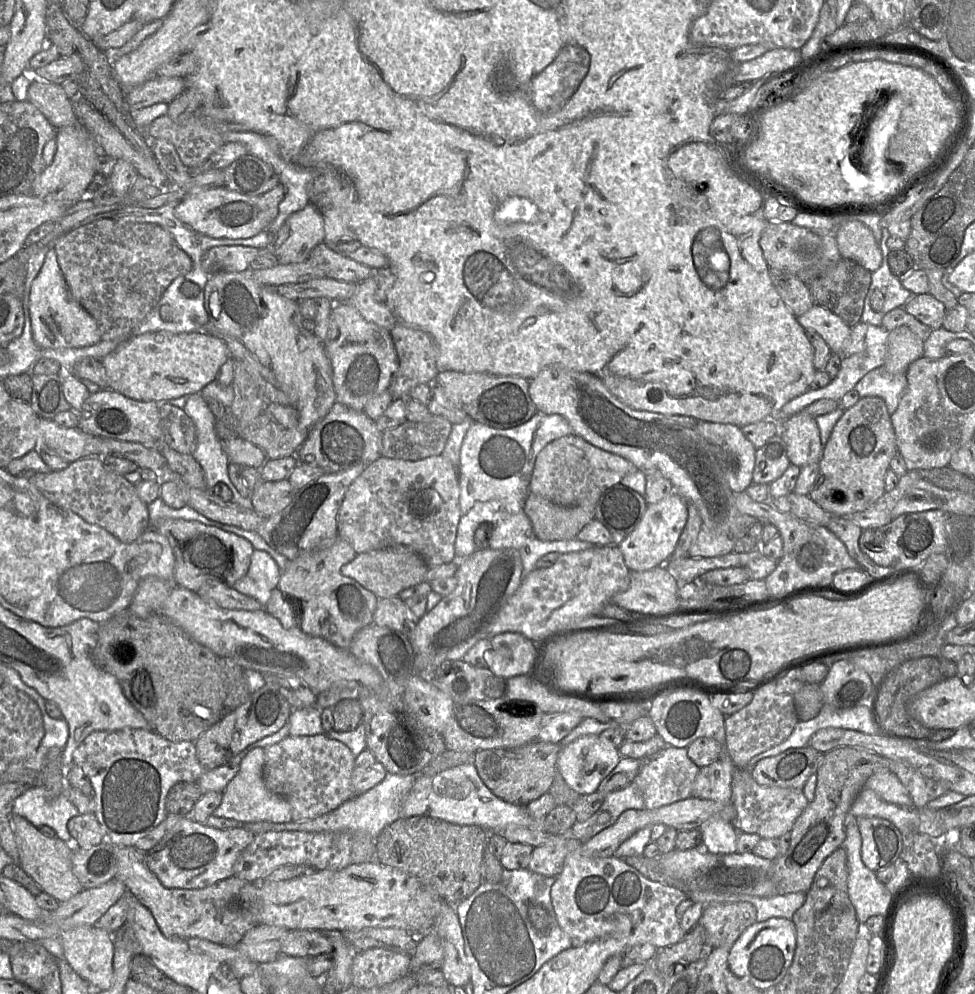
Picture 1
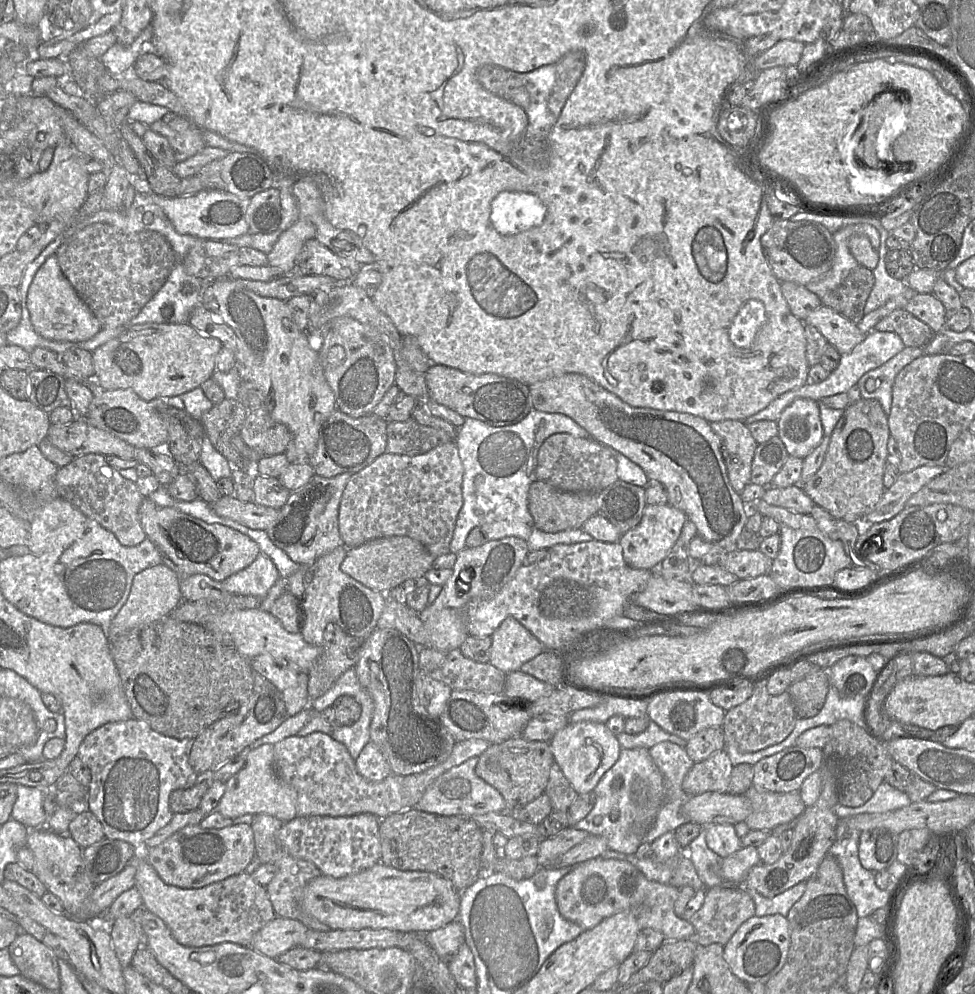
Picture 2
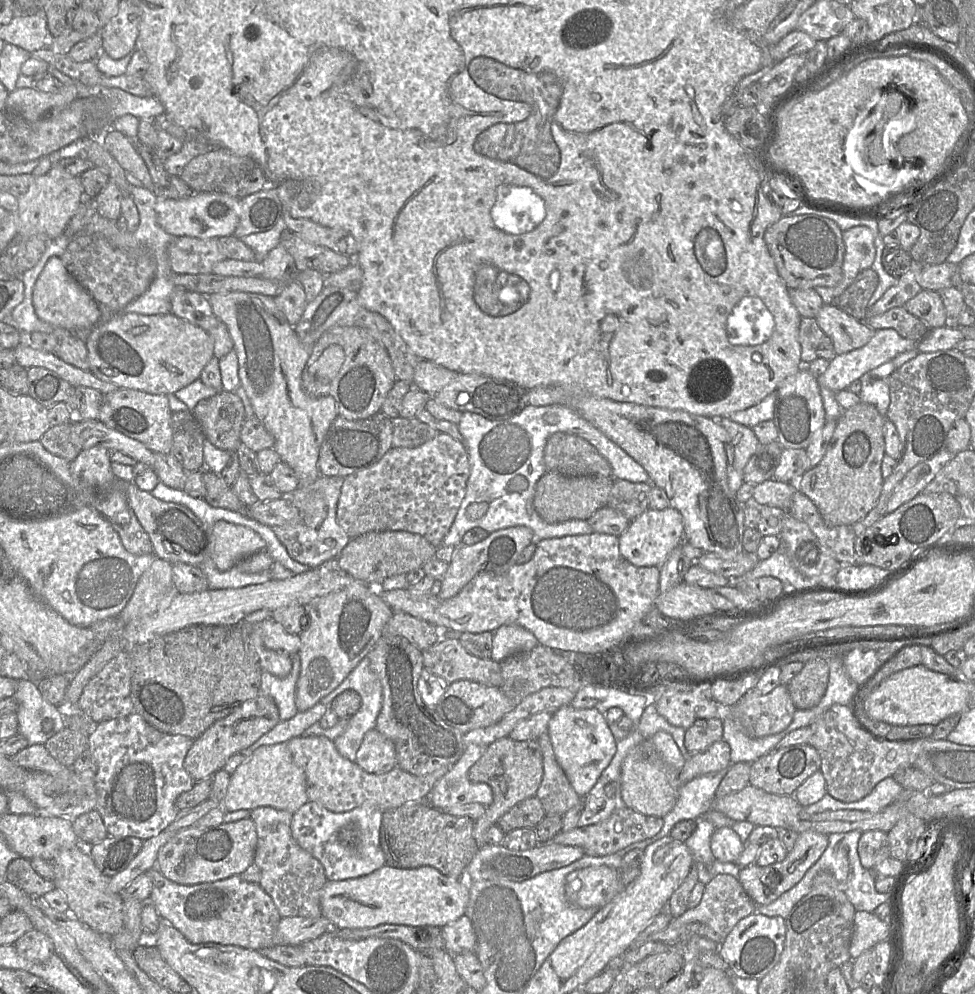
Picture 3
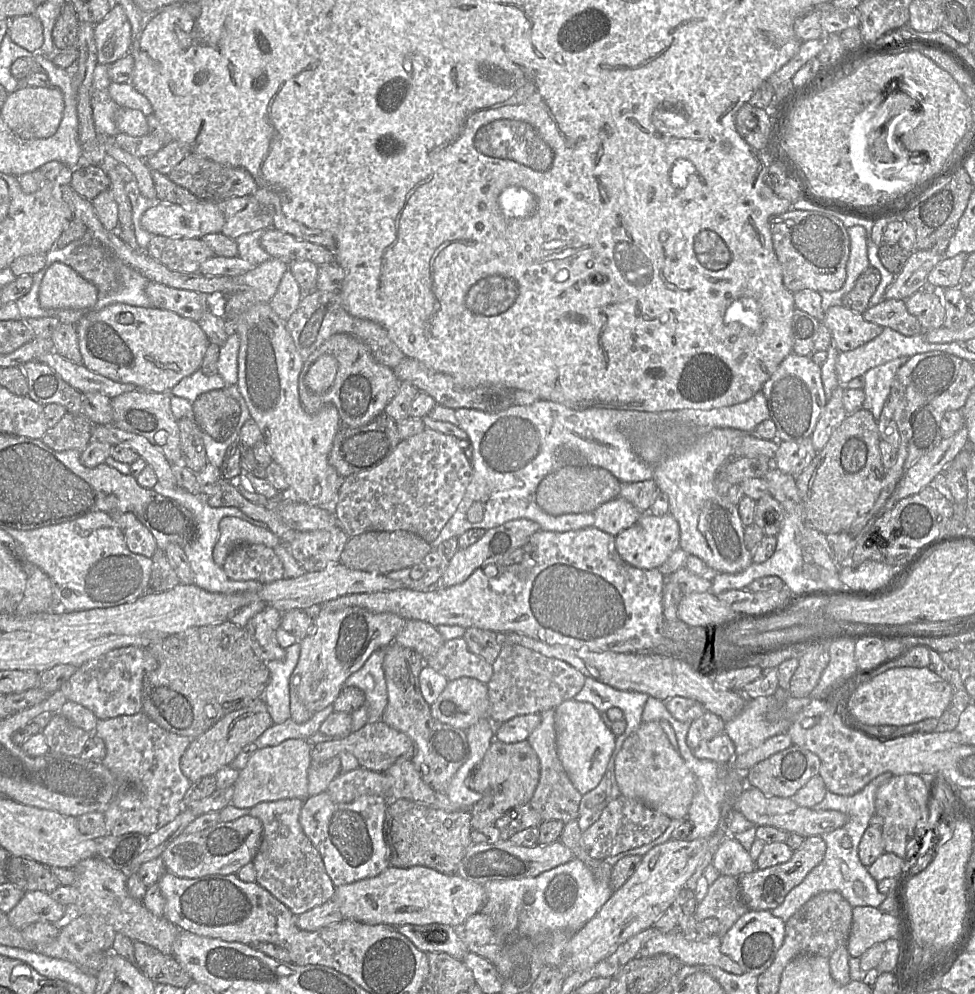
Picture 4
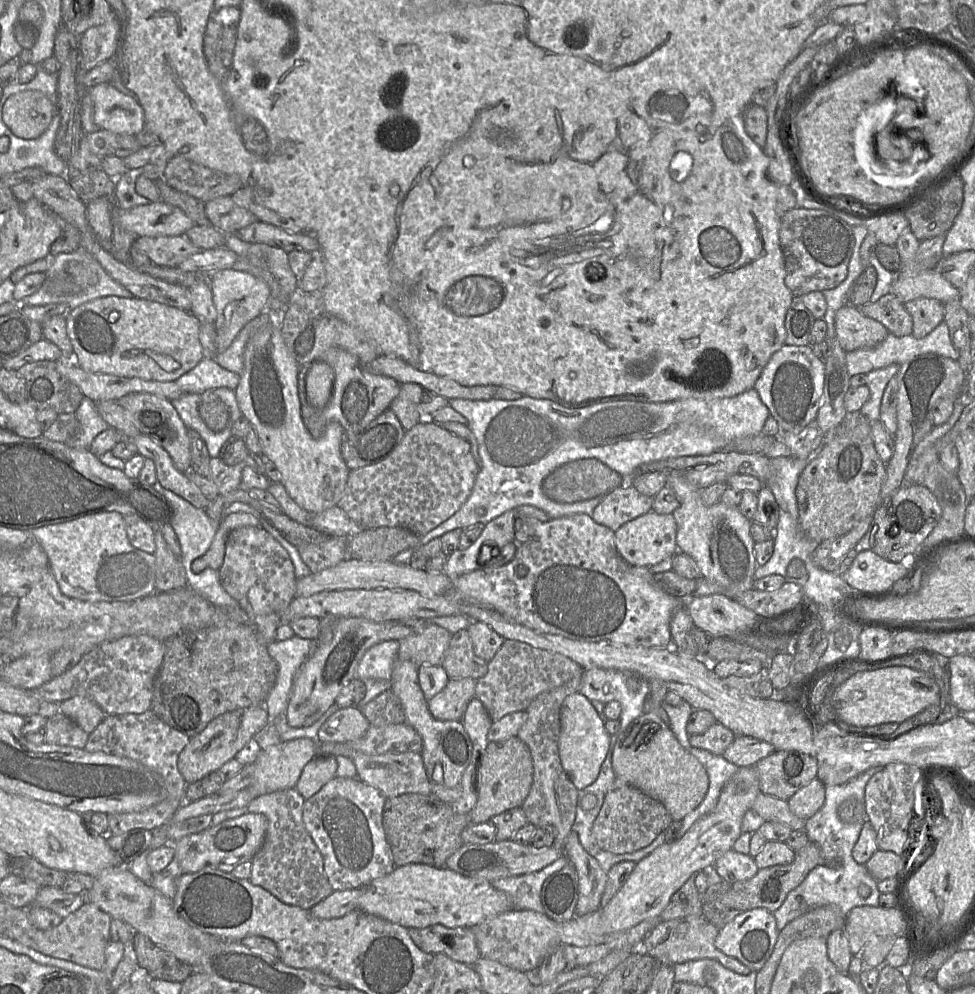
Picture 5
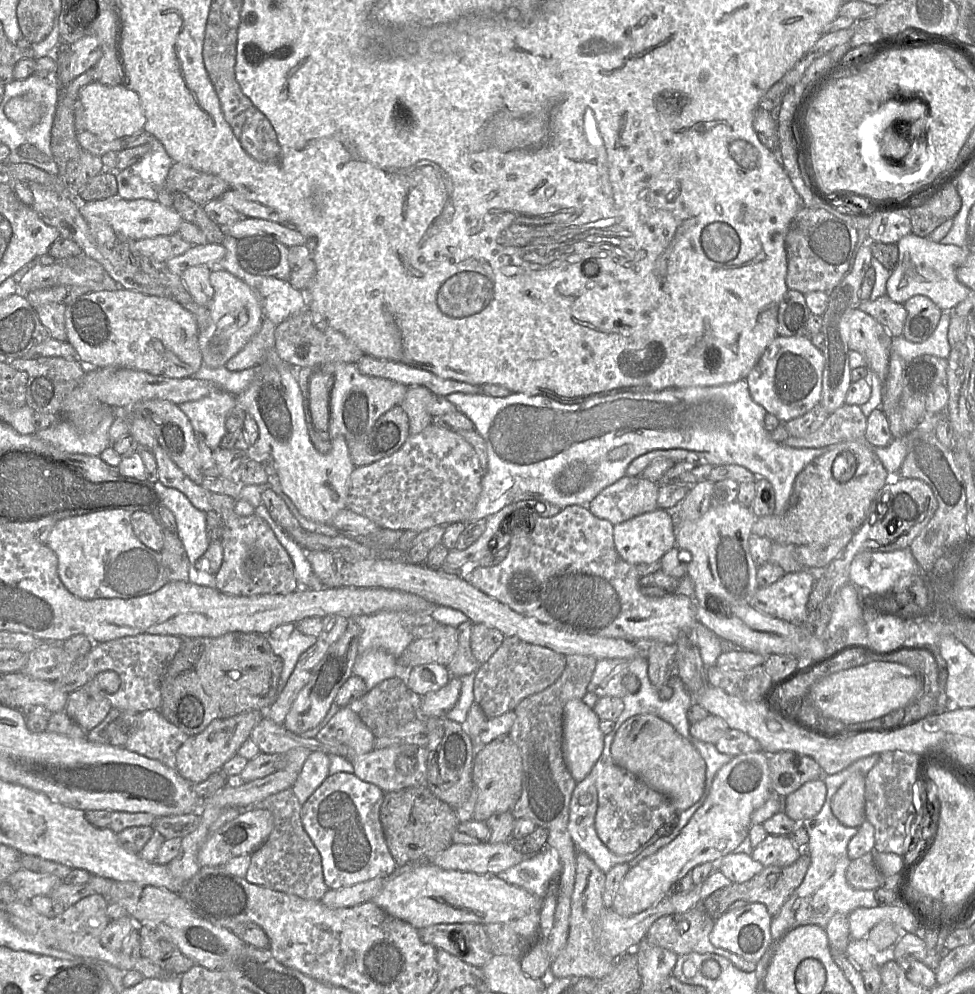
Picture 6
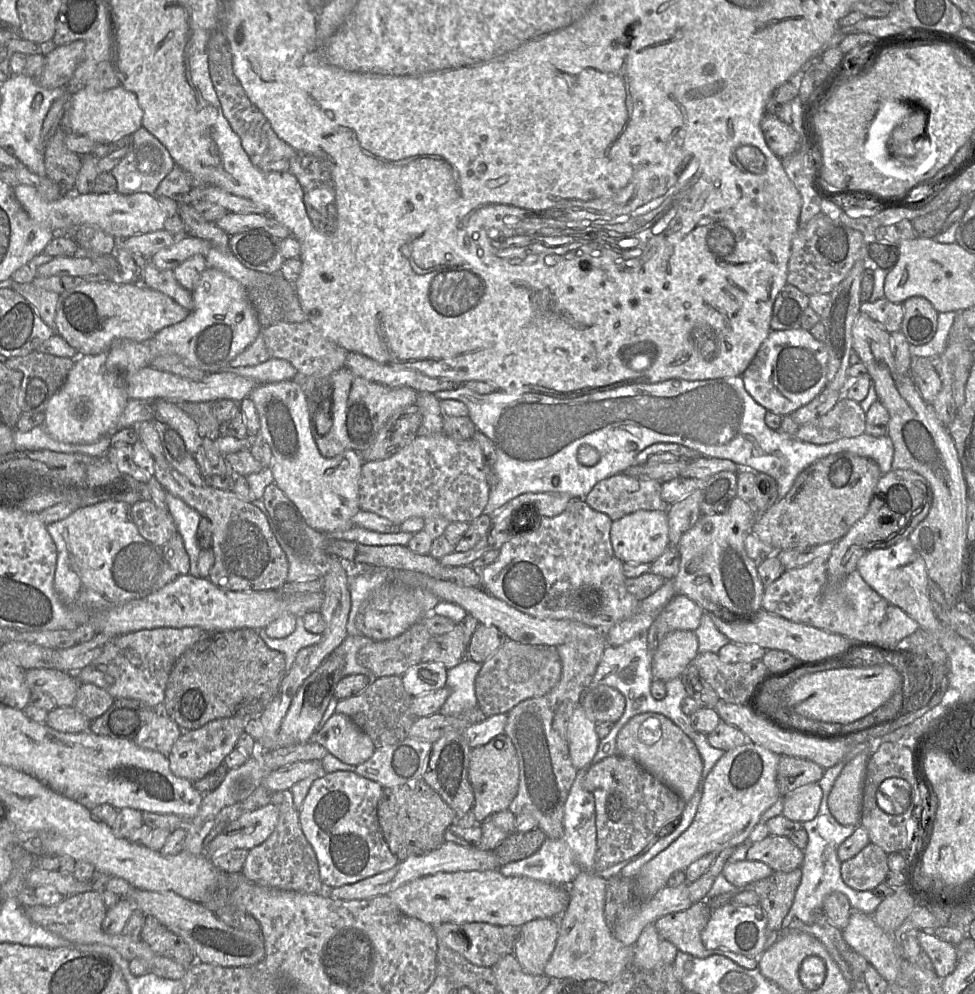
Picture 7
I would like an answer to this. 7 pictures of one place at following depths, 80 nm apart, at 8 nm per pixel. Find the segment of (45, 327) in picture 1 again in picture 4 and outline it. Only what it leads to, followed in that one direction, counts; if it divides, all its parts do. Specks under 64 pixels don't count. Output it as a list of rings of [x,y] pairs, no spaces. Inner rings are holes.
[[[55,262],[46,270],[39,289],[39,302],[42,308],[54,311],[91,311],[97,301],[97,288],[68,265]]]

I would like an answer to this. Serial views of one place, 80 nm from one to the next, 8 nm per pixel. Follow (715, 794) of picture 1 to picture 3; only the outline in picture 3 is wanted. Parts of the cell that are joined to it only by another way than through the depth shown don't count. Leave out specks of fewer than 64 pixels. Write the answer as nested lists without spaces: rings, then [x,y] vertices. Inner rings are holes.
[[[725,740],[712,744],[705,752],[693,755],[680,772],[682,785],[710,773],[727,770],[731,765],[731,749]]]

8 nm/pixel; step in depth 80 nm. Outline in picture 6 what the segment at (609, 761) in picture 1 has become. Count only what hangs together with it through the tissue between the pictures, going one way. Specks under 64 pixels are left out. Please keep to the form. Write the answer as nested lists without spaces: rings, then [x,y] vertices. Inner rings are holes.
[[[582,699],[569,700],[563,712],[563,756],[578,783],[592,771],[604,748],[600,719]]]

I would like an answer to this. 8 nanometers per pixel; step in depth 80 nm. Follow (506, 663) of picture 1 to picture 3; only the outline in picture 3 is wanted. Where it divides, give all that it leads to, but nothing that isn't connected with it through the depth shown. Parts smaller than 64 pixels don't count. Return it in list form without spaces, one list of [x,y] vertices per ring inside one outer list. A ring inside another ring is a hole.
[[[508,624],[493,633],[492,660],[501,663],[508,657],[528,652],[539,644],[537,638],[526,628]]]

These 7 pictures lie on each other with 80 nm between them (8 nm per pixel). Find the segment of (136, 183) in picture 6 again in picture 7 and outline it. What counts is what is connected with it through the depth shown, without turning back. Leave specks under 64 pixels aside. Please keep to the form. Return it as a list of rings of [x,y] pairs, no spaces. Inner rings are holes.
[[[140,127],[131,135],[126,155],[112,169],[117,182],[117,192],[123,195],[147,193],[154,195],[161,181],[174,169],[176,163],[166,147],[145,128]]]

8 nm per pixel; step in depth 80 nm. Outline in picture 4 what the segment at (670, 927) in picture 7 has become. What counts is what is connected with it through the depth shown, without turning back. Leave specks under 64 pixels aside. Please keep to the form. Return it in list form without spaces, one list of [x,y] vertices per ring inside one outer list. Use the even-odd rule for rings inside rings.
[[[673,930],[649,939],[638,956],[673,955],[684,965],[713,965],[732,974],[745,973],[738,963],[720,951],[720,945],[721,938],[717,934],[709,935],[702,941],[691,941],[679,930]]]

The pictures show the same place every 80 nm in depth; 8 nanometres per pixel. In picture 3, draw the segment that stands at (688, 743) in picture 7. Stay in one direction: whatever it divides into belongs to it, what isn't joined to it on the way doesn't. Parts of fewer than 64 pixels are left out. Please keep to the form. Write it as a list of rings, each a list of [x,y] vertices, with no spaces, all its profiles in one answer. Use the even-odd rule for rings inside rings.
[[[632,749],[621,767],[621,793],[625,805],[647,816],[664,818],[675,806],[682,787],[680,772],[668,766],[653,764],[640,749]]]

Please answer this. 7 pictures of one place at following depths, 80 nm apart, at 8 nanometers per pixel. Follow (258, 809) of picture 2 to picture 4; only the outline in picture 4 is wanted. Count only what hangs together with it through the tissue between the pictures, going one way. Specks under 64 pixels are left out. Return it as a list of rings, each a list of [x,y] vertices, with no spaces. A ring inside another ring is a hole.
[[[287,739],[276,746],[257,749],[240,770],[234,783],[231,805],[237,808],[252,808],[260,802],[308,796],[308,769],[311,766],[313,744],[306,739]]]

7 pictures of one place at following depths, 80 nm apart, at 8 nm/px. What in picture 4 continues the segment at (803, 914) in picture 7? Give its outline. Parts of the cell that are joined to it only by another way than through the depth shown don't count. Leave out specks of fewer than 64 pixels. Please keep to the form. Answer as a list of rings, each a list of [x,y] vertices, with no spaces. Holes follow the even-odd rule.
[[[884,773],[873,779],[861,791],[852,796],[842,796],[827,790],[823,801],[815,805],[815,811],[835,810],[844,813],[848,817],[847,823],[830,833],[821,835],[826,843],[826,852],[822,862],[813,868],[805,879],[794,887],[785,897],[781,905],[771,910],[771,914],[782,919],[785,923],[788,919],[809,899],[821,892],[838,892],[854,907],[870,906],[878,908],[887,895],[877,889],[877,881],[870,875],[867,867],[859,860],[858,846],[864,831],[870,824],[870,819],[875,814],[875,797],[880,786],[887,783],[893,775]],[[855,881],[860,881],[866,888],[864,897],[858,896],[853,890]]]

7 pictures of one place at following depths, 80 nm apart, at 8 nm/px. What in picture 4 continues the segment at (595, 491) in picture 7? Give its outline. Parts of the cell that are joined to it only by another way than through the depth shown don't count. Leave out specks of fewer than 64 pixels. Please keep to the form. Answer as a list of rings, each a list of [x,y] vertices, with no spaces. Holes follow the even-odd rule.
[[[618,496],[594,511],[594,526],[615,537],[632,526],[642,514],[632,503]]]

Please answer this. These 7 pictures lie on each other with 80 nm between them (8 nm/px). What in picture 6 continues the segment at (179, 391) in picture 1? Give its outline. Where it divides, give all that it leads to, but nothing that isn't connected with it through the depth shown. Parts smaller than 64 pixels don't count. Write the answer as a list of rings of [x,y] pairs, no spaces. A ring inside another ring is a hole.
[[[120,288],[82,294],[65,305],[67,342],[87,368],[130,368],[168,378],[192,377],[202,366],[195,317],[171,297],[145,295]]]

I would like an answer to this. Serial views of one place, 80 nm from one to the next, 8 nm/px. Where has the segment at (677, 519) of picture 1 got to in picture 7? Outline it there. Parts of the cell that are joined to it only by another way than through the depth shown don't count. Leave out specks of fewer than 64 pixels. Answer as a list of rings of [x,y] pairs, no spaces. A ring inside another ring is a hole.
[[[639,510],[613,521],[610,540],[615,555],[624,563],[651,564],[670,546],[667,511]]]

